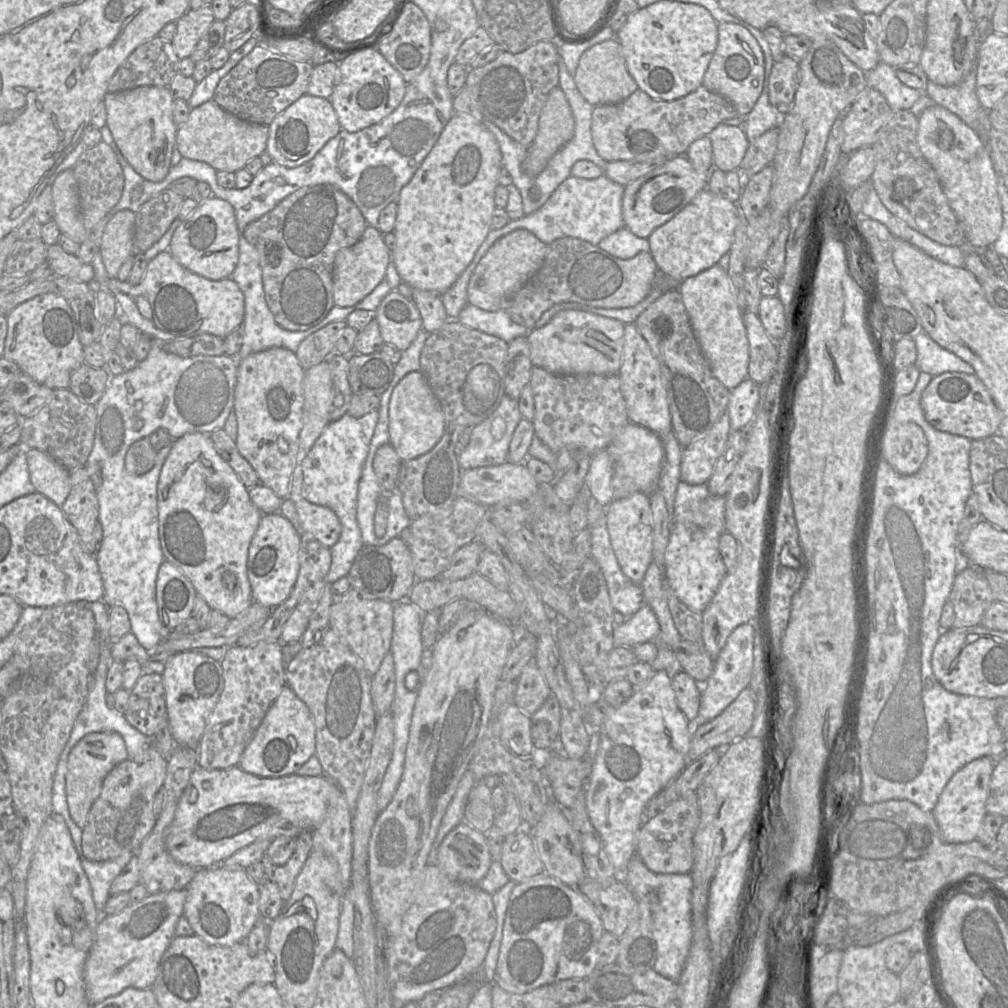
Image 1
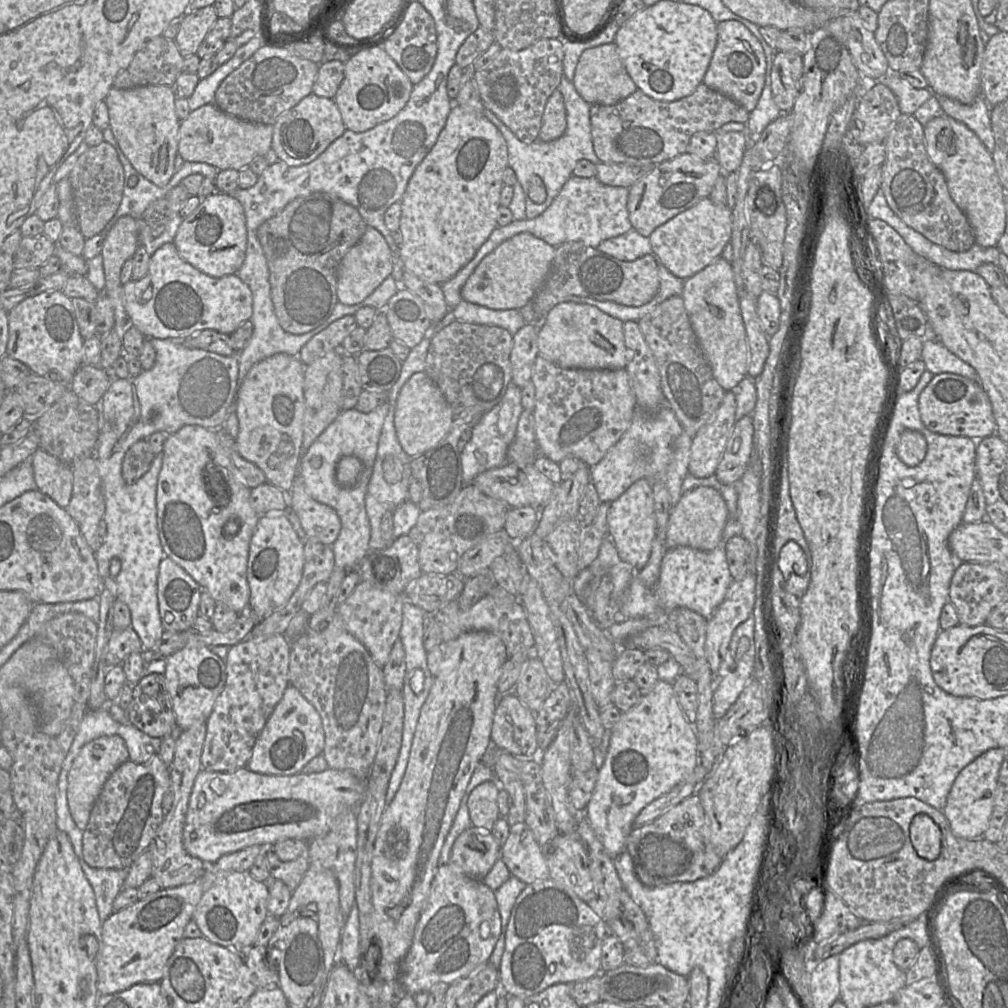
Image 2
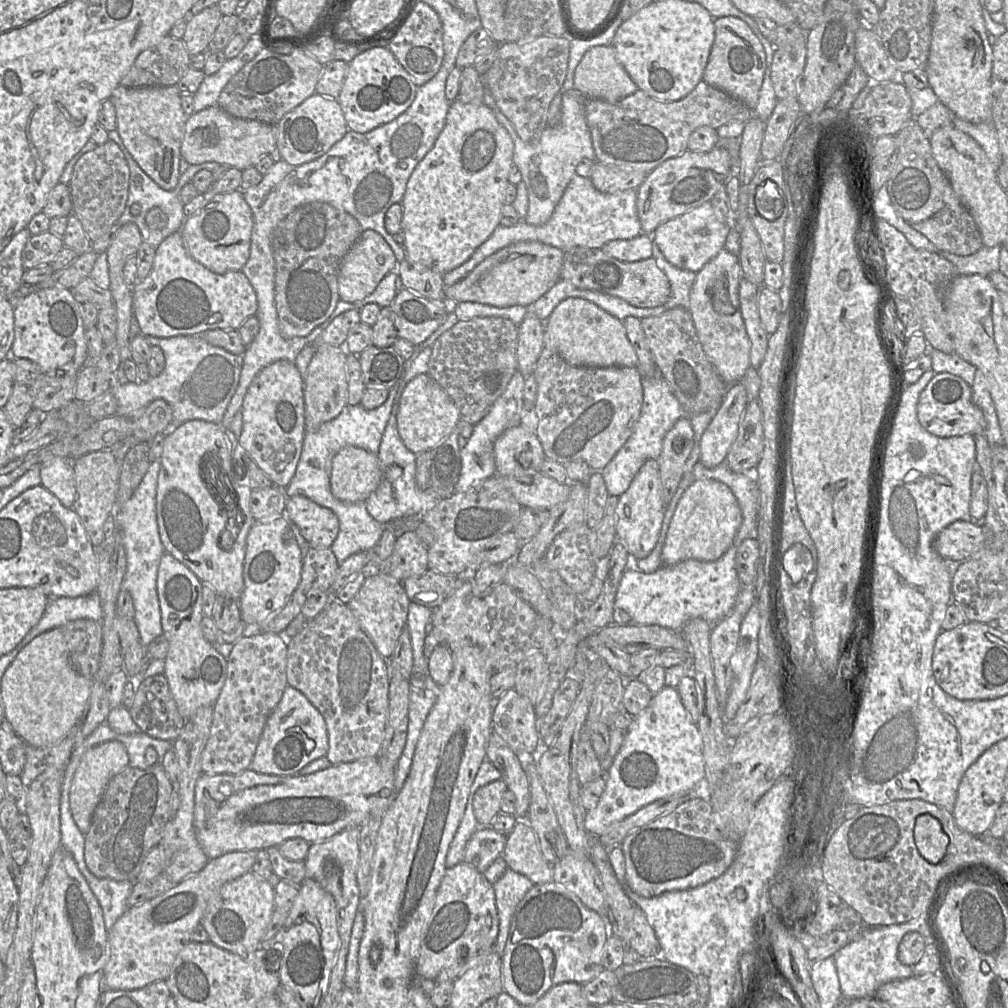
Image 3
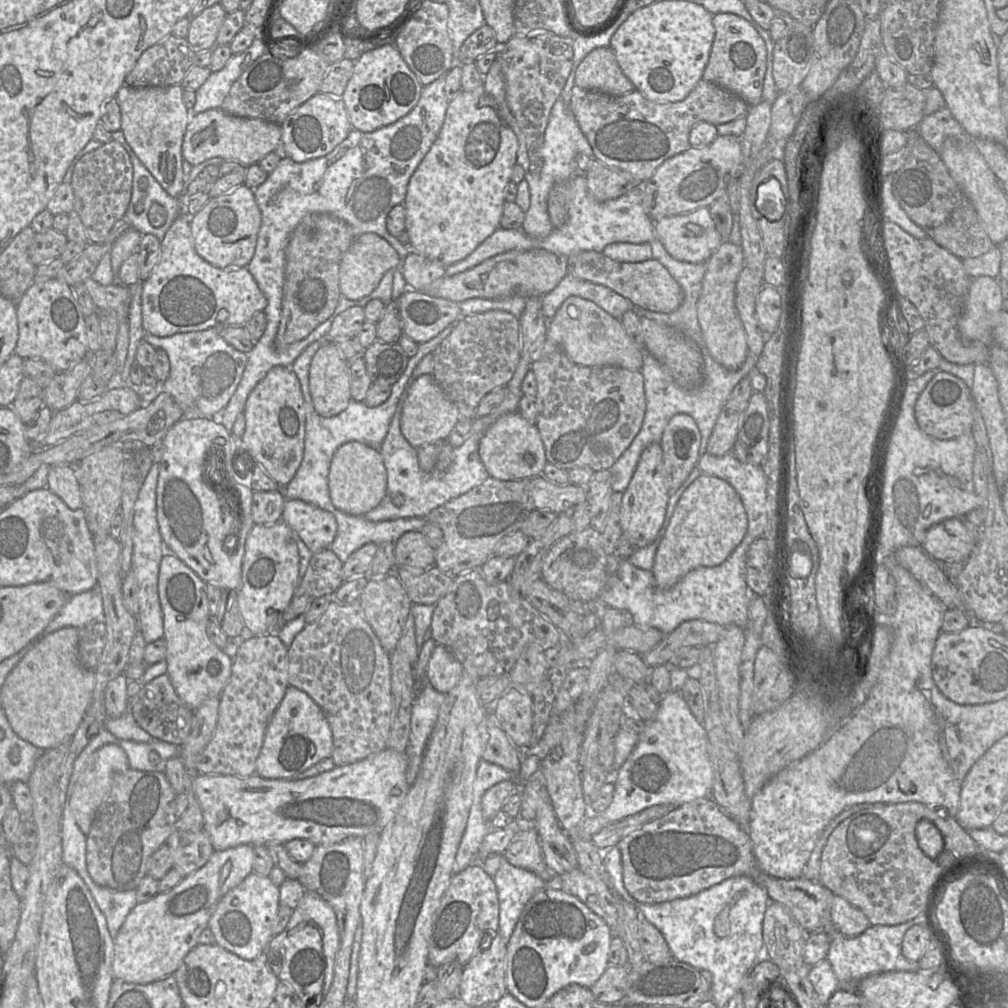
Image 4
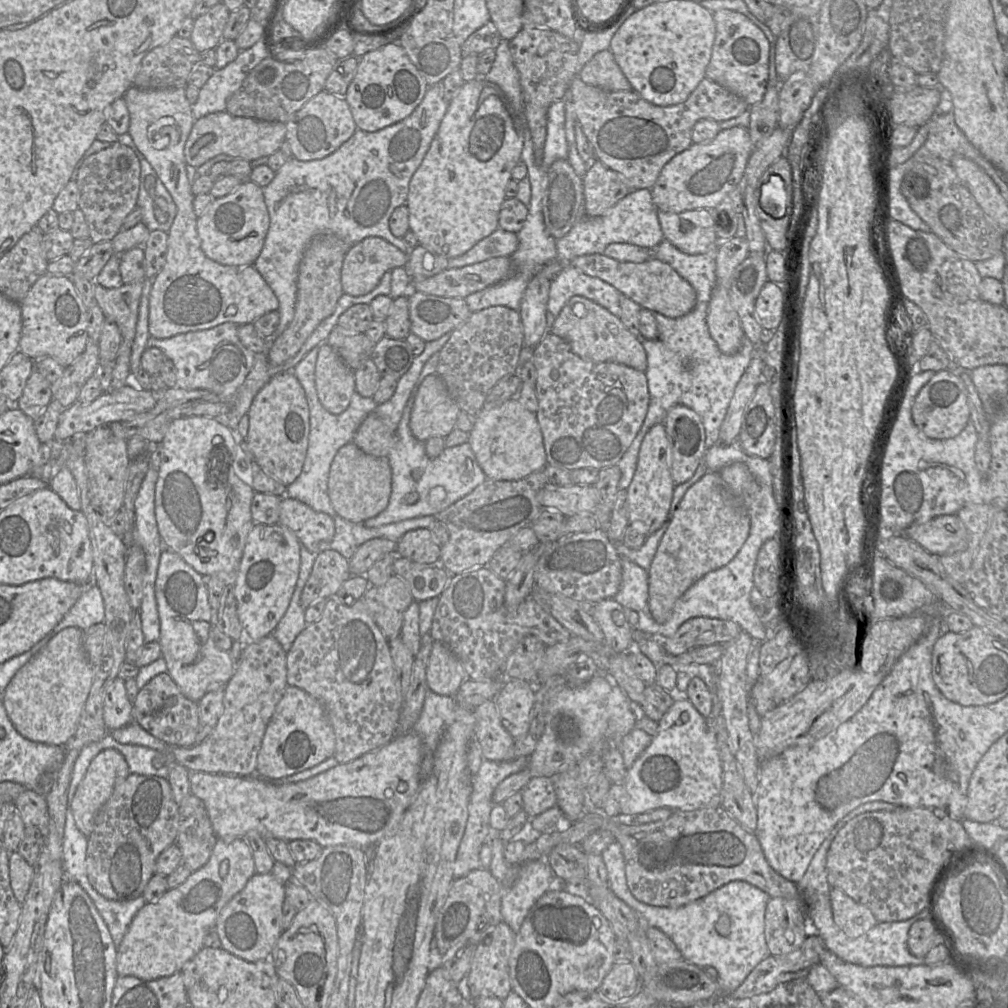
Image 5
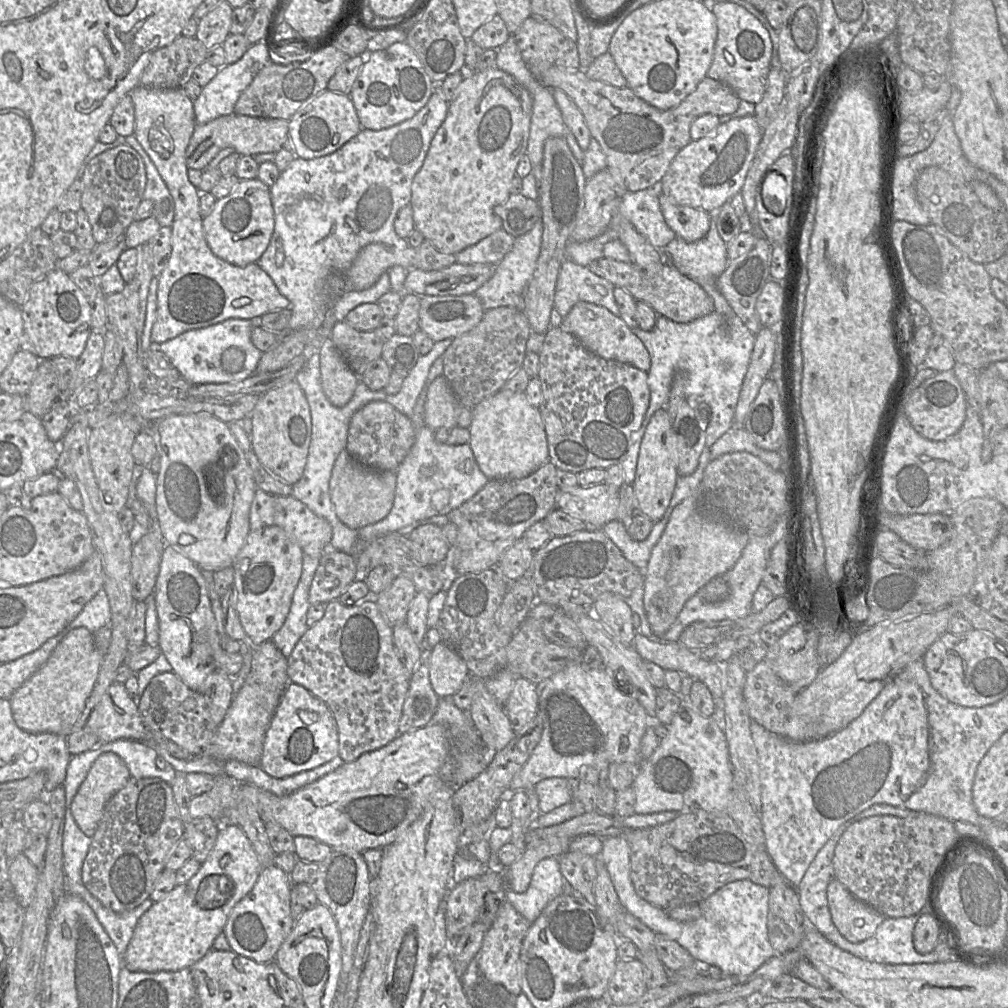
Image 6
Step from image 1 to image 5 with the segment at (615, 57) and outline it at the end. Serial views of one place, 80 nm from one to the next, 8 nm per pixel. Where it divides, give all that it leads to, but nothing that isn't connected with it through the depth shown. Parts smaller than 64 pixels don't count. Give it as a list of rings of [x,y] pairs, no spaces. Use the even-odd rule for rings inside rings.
[[[610,50],[596,53],[583,66],[578,76],[586,84],[609,91],[632,89]]]

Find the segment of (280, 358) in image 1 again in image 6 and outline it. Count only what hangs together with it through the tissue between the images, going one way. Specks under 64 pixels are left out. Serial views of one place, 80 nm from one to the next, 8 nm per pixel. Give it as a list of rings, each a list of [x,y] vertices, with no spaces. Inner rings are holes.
[[[296,381],[271,389],[259,396],[250,414],[251,450],[260,464],[276,478],[293,485],[300,480],[311,440],[311,416],[306,397]]]

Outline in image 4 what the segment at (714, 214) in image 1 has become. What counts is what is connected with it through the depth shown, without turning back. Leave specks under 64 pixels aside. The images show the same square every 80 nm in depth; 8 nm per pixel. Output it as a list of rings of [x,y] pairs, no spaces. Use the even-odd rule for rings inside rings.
[[[699,207],[675,216],[664,217],[655,223],[655,235],[670,256],[689,263],[706,262],[722,243],[708,207]]]

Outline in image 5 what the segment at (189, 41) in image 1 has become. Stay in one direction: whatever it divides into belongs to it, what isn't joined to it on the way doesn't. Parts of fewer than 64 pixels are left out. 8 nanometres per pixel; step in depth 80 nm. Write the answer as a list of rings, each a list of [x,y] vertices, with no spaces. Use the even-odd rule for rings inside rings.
[[[223,2],[211,7],[194,21],[190,40],[199,52],[216,49],[222,41],[222,33],[230,11]]]

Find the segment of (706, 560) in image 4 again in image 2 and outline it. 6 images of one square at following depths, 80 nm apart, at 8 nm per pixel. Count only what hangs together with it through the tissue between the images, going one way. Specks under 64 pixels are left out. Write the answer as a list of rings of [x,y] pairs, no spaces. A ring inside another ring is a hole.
[[[699,486],[681,495],[670,512],[666,529],[665,547],[689,546],[701,551],[715,549],[722,539],[728,509],[722,495],[714,488]]]

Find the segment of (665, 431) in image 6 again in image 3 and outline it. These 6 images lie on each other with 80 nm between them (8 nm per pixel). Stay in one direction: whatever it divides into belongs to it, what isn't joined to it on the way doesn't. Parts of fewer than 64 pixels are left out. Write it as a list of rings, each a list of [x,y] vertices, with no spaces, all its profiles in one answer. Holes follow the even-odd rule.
[[[657,459],[647,460],[632,480],[629,488],[619,496],[616,507],[616,535],[632,561],[647,557],[656,545],[660,534],[665,504]]]

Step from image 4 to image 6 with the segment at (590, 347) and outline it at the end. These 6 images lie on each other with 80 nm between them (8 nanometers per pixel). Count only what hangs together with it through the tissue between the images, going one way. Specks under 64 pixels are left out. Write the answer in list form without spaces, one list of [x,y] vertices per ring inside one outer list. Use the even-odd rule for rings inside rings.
[[[588,302],[576,303],[563,317],[560,328],[574,335],[587,350],[601,358],[629,364],[646,373],[650,369],[650,355],[642,341],[620,316],[615,316],[603,306]]]

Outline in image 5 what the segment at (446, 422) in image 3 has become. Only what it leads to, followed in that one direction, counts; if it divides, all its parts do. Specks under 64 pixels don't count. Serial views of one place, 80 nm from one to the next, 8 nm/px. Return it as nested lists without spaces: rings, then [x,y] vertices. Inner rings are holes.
[[[437,374],[428,375],[415,397],[409,423],[411,433],[420,441],[427,441],[431,437],[445,438],[455,428],[459,411],[442,378]]]

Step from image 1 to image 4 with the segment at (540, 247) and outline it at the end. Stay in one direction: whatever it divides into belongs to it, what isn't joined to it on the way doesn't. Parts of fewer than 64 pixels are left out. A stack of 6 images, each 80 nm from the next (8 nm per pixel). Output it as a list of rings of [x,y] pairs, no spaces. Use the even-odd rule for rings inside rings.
[[[543,249],[511,250],[484,260],[453,276],[433,281],[423,292],[429,296],[461,303],[471,298],[500,300],[514,295],[542,297],[554,289],[567,273],[567,257]]]

